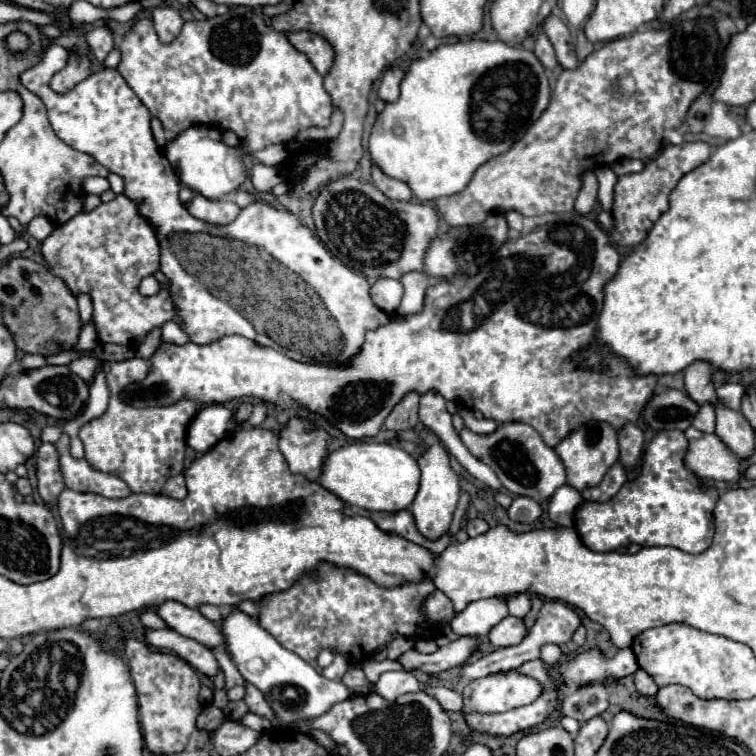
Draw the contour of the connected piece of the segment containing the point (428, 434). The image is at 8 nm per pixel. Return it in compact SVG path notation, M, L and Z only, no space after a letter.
M422 431L420 439L426 449L418 457L418 467L420 467L422 477L420 477L420 489L410 505L410 511L416 517L416 525L418 525L420 533L428 539L438 539L450 527L452 513L454 513L454 509L458 505L458 497L460 497L460 481L458 481L456 471L450 465L450 455L448 455L446 447L440 443L438 435L432 431Z

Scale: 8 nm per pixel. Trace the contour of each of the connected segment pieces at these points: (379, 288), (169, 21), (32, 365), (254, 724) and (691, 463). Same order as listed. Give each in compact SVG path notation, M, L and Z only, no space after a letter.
M378 279L370 289L372 301L386 313L392 313L402 297L402 283L396 279Z
M156 7L152 11L152 21L154 21L154 29L158 33L158 39L162 43L170 43L178 37L180 29L182 29L182 17L178 15L176 9L170 7Z
M28 353L28 355L22 357L22 367L24 369L38 369L42 365L46 365L46 357L44 355L32 355L32 353Z
M246 713L244 717L240 717L240 719L236 719L236 723L240 723L240 725L246 725L246 727L250 727L250 729L254 729L254 731L268 731L270 727L272 727L272 723L266 719L266 717L260 717L260 715L254 715L254 713Z
M694 427L684 431L690 443L686 467L706 481L738 483L742 479L742 459L728 449L716 433L702 433Z

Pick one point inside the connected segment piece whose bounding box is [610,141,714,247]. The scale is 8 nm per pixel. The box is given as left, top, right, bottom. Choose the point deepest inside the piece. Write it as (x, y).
(639, 199)

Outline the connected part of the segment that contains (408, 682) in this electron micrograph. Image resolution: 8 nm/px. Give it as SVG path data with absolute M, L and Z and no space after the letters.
M388 671L382 673L380 679L376 681L376 693L390 701L394 701L400 695L416 693L416 691L420 691L420 683L408 671Z

